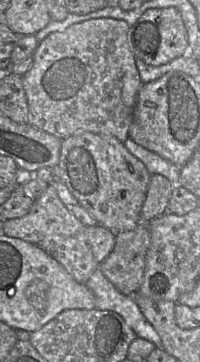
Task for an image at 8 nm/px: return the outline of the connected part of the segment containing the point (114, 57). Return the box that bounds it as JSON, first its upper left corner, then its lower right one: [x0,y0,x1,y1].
[23,18,143,143]

